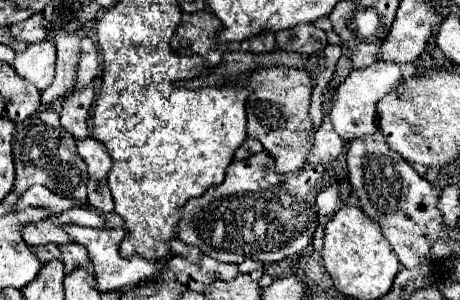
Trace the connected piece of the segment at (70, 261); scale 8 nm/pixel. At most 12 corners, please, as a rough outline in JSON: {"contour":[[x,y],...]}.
{"contour":[[82,244],[60,246],[66,272],[84,266],[94,274],[88,252]]}

